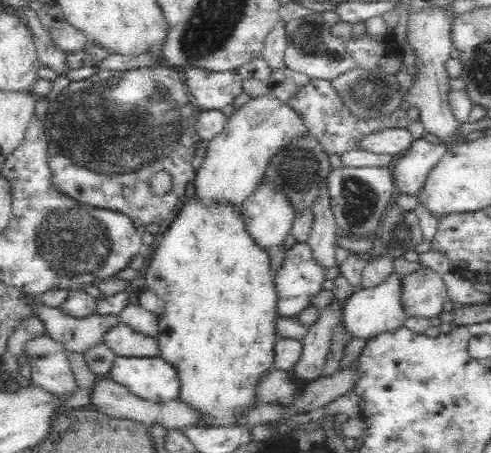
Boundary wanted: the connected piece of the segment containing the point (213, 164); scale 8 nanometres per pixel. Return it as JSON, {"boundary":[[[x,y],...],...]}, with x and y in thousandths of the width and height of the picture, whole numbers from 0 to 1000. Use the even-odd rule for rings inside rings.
{"boundary":[[[556,214],[509,219],[460,263],[460,276],[446,298],[413,316],[418,351],[387,404],[395,415],[393,437],[405,446],[442,446],[489,459],[534,404],[548,351],[589,311],[625,294],[617,263],[585,225],[574,227]]]}

